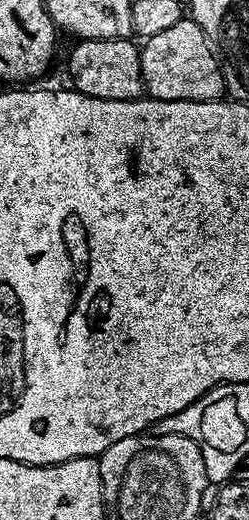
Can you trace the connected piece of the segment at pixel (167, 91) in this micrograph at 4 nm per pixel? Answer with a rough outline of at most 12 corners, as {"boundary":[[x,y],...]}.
{"boundary":[[186,16],[140,46],[149,98],[214,102],[220,60]]}

